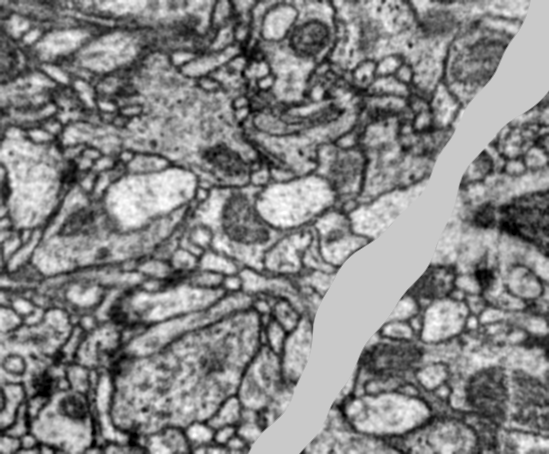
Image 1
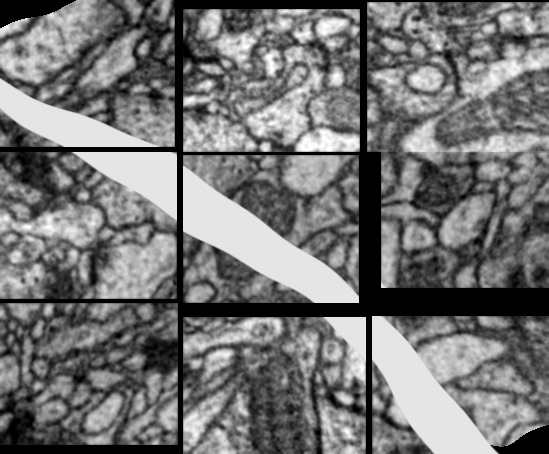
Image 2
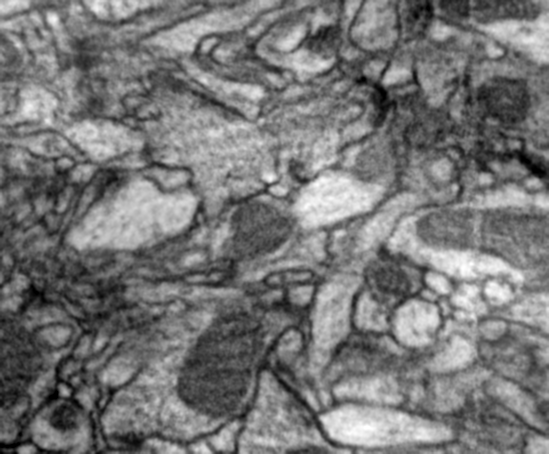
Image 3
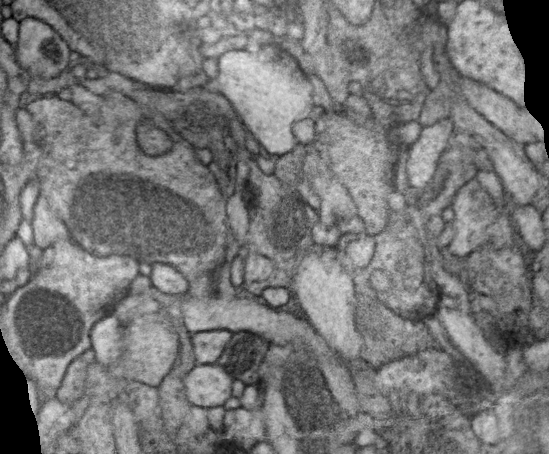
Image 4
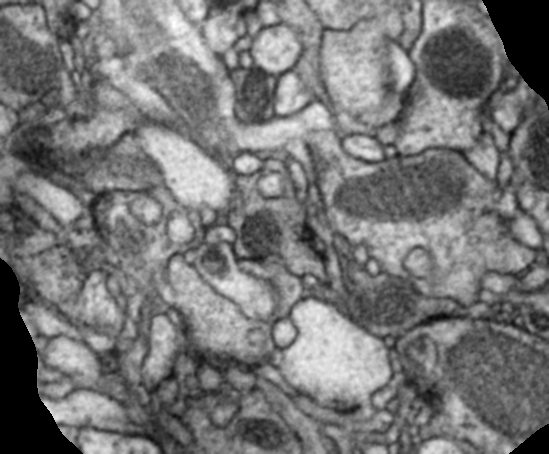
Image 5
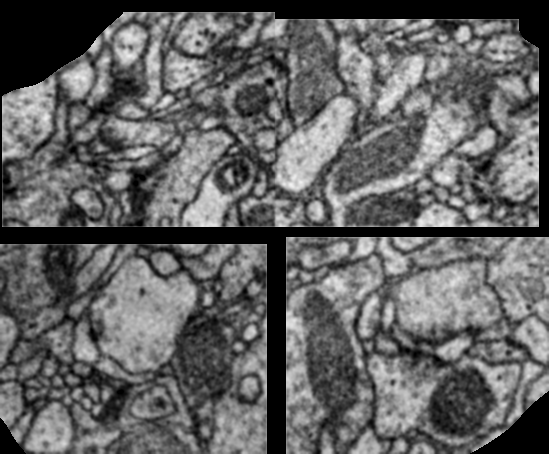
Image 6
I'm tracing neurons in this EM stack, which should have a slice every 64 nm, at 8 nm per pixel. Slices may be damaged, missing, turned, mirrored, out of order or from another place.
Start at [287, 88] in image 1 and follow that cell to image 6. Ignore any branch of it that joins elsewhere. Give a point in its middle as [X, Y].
[182, 72]

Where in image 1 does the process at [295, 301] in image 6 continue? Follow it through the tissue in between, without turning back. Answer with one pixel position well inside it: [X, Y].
[185, 381]

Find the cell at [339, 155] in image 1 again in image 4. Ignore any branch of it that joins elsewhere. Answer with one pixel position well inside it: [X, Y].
[383, 335]

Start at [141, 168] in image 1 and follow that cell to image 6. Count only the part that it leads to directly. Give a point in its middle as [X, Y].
[166, 263]

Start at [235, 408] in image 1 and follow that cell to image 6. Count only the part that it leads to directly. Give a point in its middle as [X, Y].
[369, 446]

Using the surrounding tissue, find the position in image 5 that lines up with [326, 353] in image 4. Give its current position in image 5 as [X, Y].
[176, 127]

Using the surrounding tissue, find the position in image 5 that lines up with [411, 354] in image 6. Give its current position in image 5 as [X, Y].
[405, 108]

